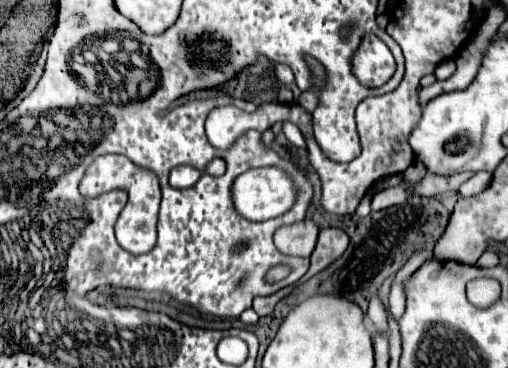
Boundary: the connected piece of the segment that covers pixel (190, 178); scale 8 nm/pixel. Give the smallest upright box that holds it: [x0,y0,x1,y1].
[169,165,202,189]

